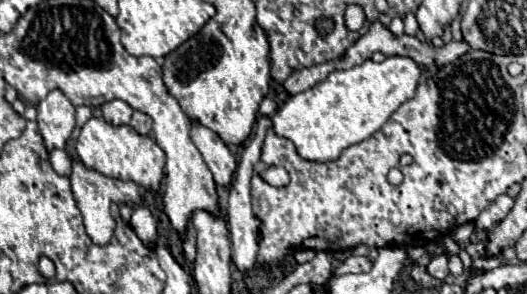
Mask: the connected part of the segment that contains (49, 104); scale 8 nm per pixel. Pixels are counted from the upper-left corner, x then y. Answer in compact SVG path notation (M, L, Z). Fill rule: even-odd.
M55 89L41 101L41 111L37 105L37 123L41 125L47 151L63 149L75 127L75 107L59 89Z

